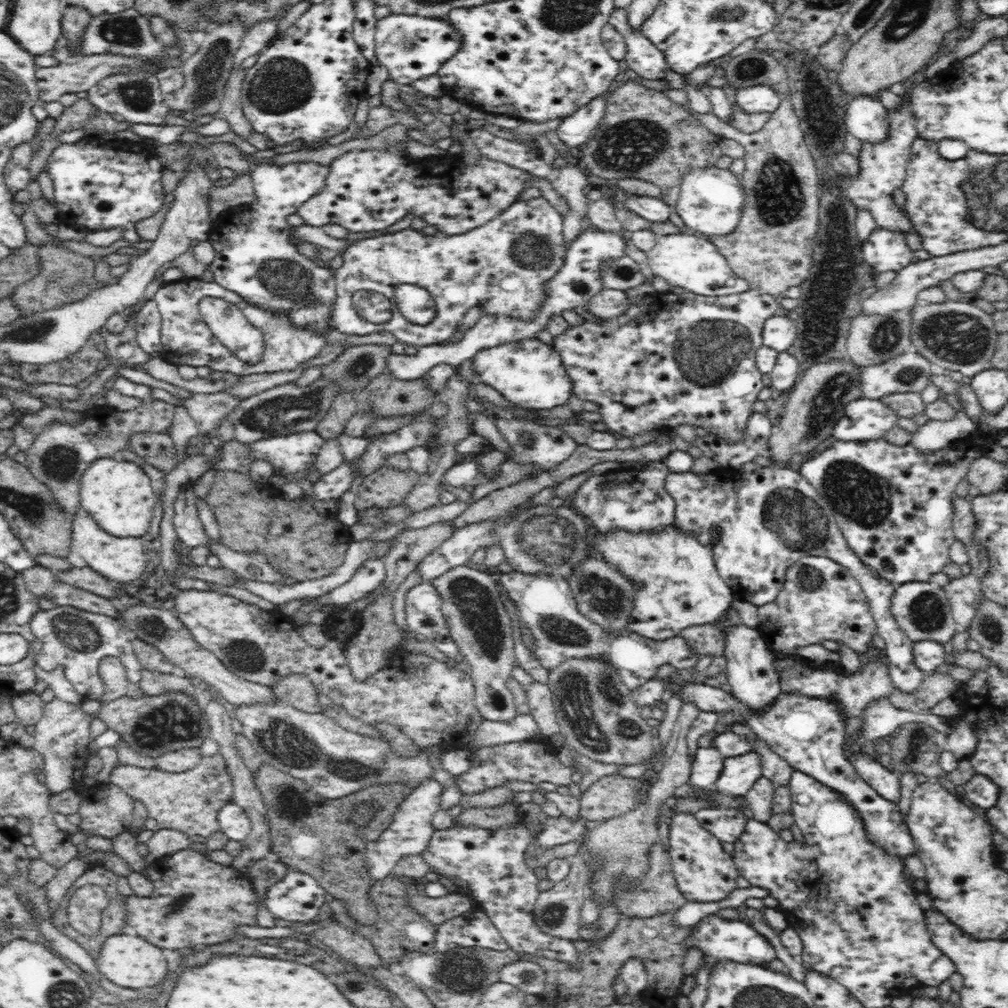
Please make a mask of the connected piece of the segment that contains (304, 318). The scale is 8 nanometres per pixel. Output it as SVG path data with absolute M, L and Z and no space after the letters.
M298 162L290 164L262 163L251 173L254 202L230 207L222 212L211 225L207 242L212 244L215 258L208 266L214 276L214 282L240 294L248 303L252 303L266 311L278 315L288 315L292 324L302 329L314 331L332 330L331 306L336 300L336 283L334 271L328 265L320 267L312 259L298 253L300 240L291 238L291 230L294 226L287 223L286 217L297 212L306 200L317 196L326 187L326 180L330 175L328 165L314 162Z

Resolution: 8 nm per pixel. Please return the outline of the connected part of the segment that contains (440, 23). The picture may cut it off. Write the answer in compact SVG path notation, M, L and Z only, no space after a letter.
M394 14L380 18L375 26L375 56L389 72L390 80L410 84L419 78L436 74L461 47L461 34L446 17L426 18L421 15Z

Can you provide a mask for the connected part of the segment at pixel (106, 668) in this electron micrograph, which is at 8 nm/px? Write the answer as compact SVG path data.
M104 658L99 664L99 675L103 679L104 694L98 701L108 702L120 697L141 697L146 695L138 683L128 680L124 665L119 664L119 659Z

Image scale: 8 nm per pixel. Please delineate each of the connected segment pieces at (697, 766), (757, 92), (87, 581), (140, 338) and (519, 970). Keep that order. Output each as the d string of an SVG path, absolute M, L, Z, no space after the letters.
M698 747L690 766L689 784L698 789L714 787L725 757L716 747Z
M754 85L732 90L736 104L747 114L773 113L780 106L779 93L768 85Z
M73 567L72 570L54 572L58 580L71 586L92 592L106 599L112 599L119 594L121 583L103 577L90 567Z
M154 299L146 301L135 314L137 343L152 356L159 356L161 343L161 314Z
M522 958L507 964L500 969L500 981L518 987L526 994L542 994L547 987L547 974L543 968L533 960Z

